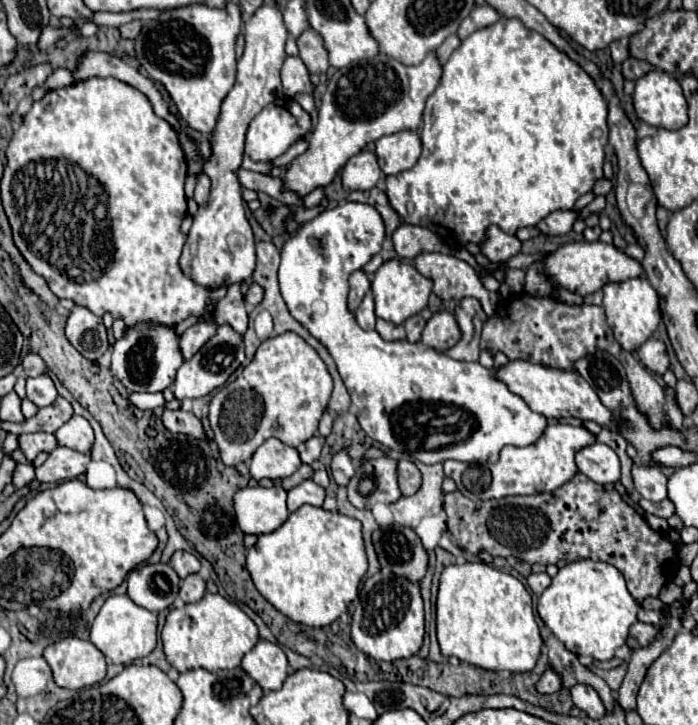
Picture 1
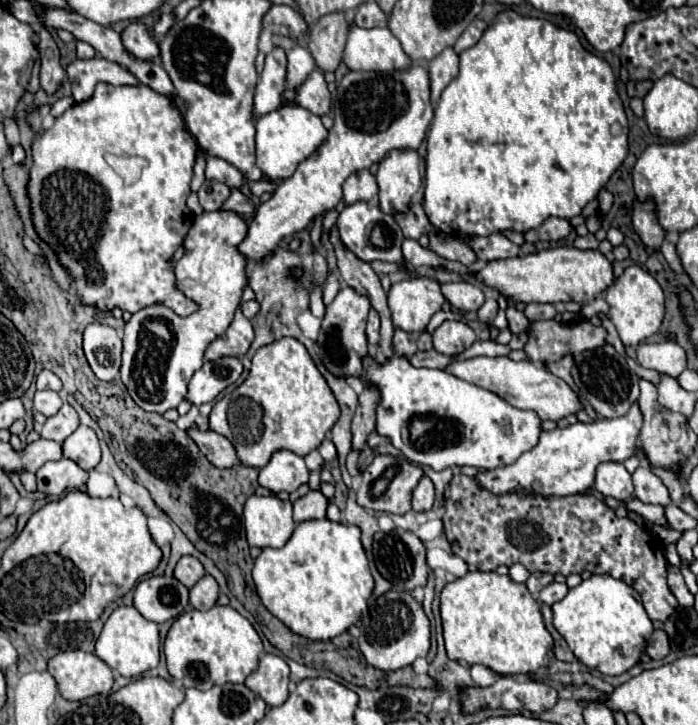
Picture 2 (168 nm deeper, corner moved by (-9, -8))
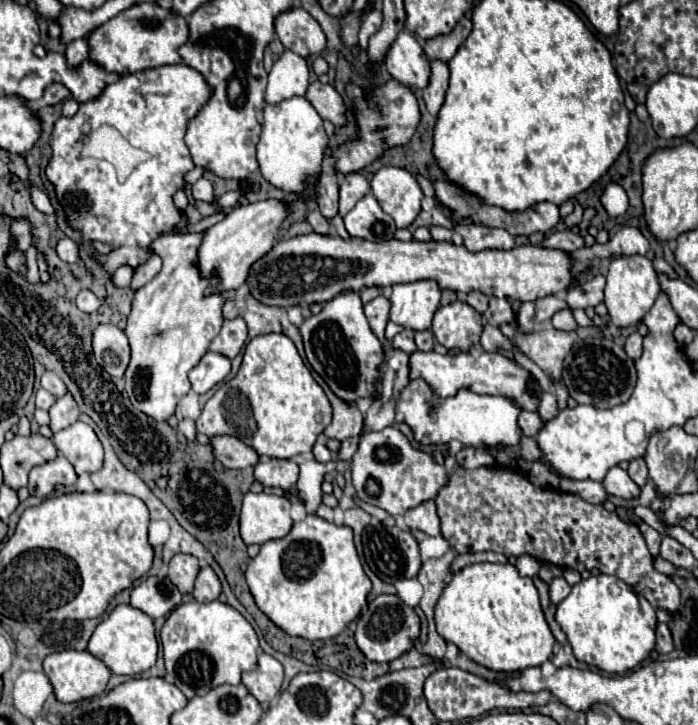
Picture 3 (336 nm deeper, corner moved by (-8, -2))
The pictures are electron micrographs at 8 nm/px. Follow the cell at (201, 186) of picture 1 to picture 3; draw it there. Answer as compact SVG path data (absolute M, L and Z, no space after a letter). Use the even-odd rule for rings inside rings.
M198 179L198 181L192 185L192 197L194 197L196 201L214 201L212 183L206 181L206 179Z

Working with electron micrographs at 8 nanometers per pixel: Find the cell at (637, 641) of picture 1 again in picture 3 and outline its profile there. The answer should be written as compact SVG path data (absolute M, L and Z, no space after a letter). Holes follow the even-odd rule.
M660 623L660 625L658 625L658 631L656 631L656 651L662 653L662 655L666 655L666 653L670 653L672 649L674 649L674 645L672 645L670 627L664 625L664 623Z

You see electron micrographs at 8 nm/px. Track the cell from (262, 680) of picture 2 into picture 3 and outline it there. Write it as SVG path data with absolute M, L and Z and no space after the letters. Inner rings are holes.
M260 651L258 655L258 667L254 671L242 673L242 683L260 703L272 701L280 693L282 679L284 669L280 661L274 659L272 655L266 655L264 651Z

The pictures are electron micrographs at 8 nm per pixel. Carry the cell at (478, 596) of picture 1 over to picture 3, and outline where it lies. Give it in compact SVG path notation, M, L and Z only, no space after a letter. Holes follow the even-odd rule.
M474 563L454 573L438 599L436 627L474 663L504 673L540 667L556 643L532 579L522 577L510 563Z

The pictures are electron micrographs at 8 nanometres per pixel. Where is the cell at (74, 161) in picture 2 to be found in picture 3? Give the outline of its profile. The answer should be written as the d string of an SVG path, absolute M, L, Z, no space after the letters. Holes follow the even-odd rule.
M184 63L164 65L158 69L146 69L146 71L138 71L138 73L120 77L116 83L108 85L100 97L82 103L78 113L72 119L60 117L56 121L54 133L52 133L52 159L46 167L46 175L56 187L56 197L62 203L62 207L70 219L70 225L74 229L82 231L86 241L96 239L96 241L116 245L116 251L112 251L110 255L100 255L94 249L90 249L90 253L104 263L108 273L114 273L124 263L128 263L132 267L142 265L152 255L148 251L148 245L160 233L172 231L174 225L180 221L180 211L174 207L172 195L174 195L174 191L184 187L184 175L190 169L194 169L188 147L184 143L184 135L188 129L188 121L192 117L196 117L196 113L202 109L202 105L206 105L208 99L210 99L210 85L206 85L206 77L202 77L202 73L198 73L196 69L190 69ZM102 123L114 125L134 147L148 151L152 155L152 159L148 163L136 167L134 175L130 175L124 183L120 183L116 179L116 175L108 175L108 179L98 179L100 175L106 177L106 163L104 161L100 163L100 161L94 161L92 157L82 155L82 149L90 141L90 133L96 131Z

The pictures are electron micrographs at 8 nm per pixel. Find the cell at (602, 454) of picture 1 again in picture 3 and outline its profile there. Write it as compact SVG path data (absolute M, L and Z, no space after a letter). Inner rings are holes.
M612 467L608 471L608 475L604 477L604 489L620 499L634 499L640 495L640 487L630 479L630 475L620 469L620 467Z

